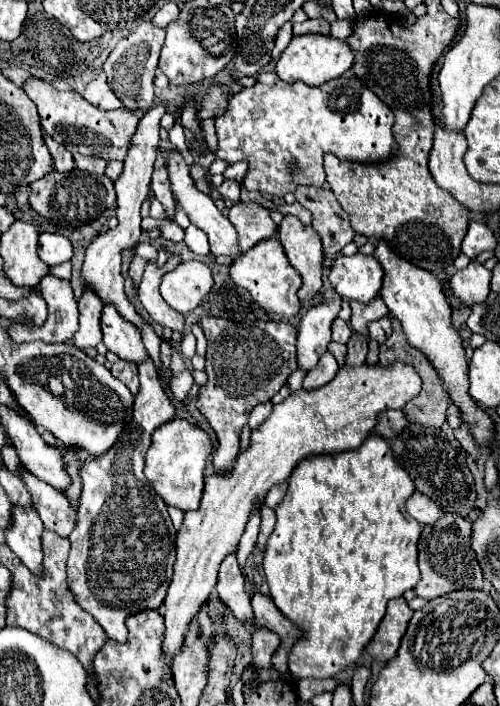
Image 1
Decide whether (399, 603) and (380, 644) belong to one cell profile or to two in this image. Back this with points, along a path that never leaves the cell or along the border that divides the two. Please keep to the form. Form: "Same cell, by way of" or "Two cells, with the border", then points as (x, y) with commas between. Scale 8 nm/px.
Same cell, by way of (387, 624)

